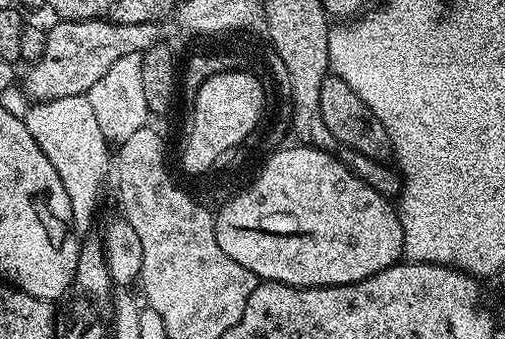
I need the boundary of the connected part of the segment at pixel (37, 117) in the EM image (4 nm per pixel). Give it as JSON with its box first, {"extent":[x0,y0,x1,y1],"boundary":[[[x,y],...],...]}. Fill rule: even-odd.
{"extent":[24,95,110,239],"boundary":[[[86,95],[41,100],[32,106],[24,115],[26,128],[60,175],[72,207],[75,233],[80,239],[85,238],[93,232],[97,194],[110,171],[110,145],[102,135]]]}

